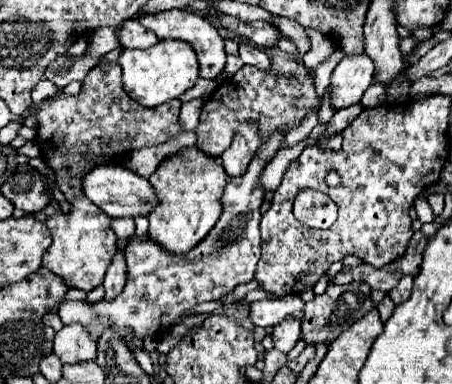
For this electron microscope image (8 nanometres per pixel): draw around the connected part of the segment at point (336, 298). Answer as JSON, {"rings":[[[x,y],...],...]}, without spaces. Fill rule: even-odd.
{"rings":[[[349,283],[349,285],[329,285],[323,295],[317,295],[315,299],[305,303],[305,315],[301,321],[301,339],[307,345],[319,345],[319,343],[331,343],[337,339],[343,331],[351,327],[353,321],[363,317],[369,309],[373,309],[373,301],[369,297],[371,289],[369,285],[361,283]]]}

